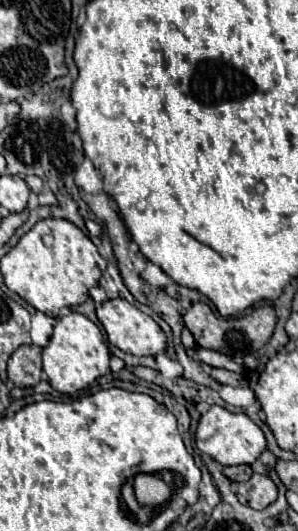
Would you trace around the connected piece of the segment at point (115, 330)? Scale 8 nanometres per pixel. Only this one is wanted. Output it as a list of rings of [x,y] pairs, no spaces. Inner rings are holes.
[[[115,298],[115,300],[103,302],[97,308],[97,318],[107,332],[107,340],[119,350],[123,350],[127,354],[135,354],[135,356],[157,356],[157,354],[165,352],[163,330],[157,326],[157,322],[151,316],[145,316],[139,308],[135,308],[127,300]]]

